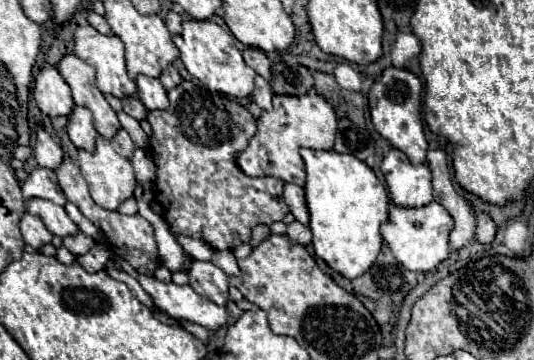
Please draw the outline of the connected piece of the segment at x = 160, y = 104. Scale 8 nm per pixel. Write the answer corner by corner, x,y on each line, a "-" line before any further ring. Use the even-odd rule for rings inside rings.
139,75
137,77
137,97
151,111
153,109
167,109
169,107
167,91
163,89
161,81
155,79
155,77
147,77
147,75

